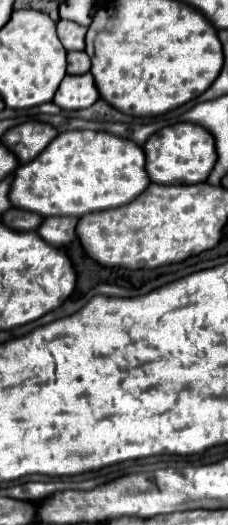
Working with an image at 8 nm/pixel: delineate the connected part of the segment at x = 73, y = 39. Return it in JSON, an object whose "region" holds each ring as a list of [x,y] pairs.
{"region":[[[60,20],[58,22],[58,38],[64,44],[64,48],[70,50],[84,50],[84,36],[86,36],[86,28],[70,22],[70,20]]]}

